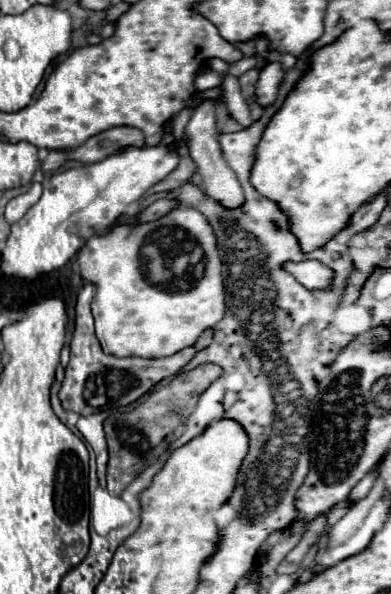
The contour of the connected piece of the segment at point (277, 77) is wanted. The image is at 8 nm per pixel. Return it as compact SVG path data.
M267 60L267 64L259 68L259 78L255 84L255 100L261 108L273 106L273 102L277 100L277 92L283 82L283 76L285 76L285 70L281 62Z

